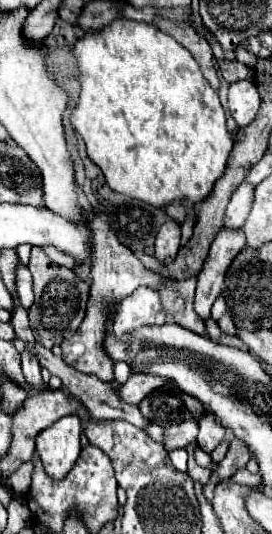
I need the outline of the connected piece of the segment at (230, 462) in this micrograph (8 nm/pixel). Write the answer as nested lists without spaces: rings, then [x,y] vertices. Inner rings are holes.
[[[231,440],[231,444],[229,444],[229,450],[227,450],[227,454],[225,454],[225,458],[219,462],[219,466],[213,470],[213,474],[211,474],[211,480],[207,482],[207,486],[205,486],[205,496],[207,496],[207,500],[211,500],[213,498],[213,488],[219,484],[219,482],[225,482],[225,480],[229,480],[237,470],[241,470],[241,468],[245,468],[245,464],[249,462],[249,458],[251,458],[251,452],[247,452],[247,446],[241,442],[241,440]]]

